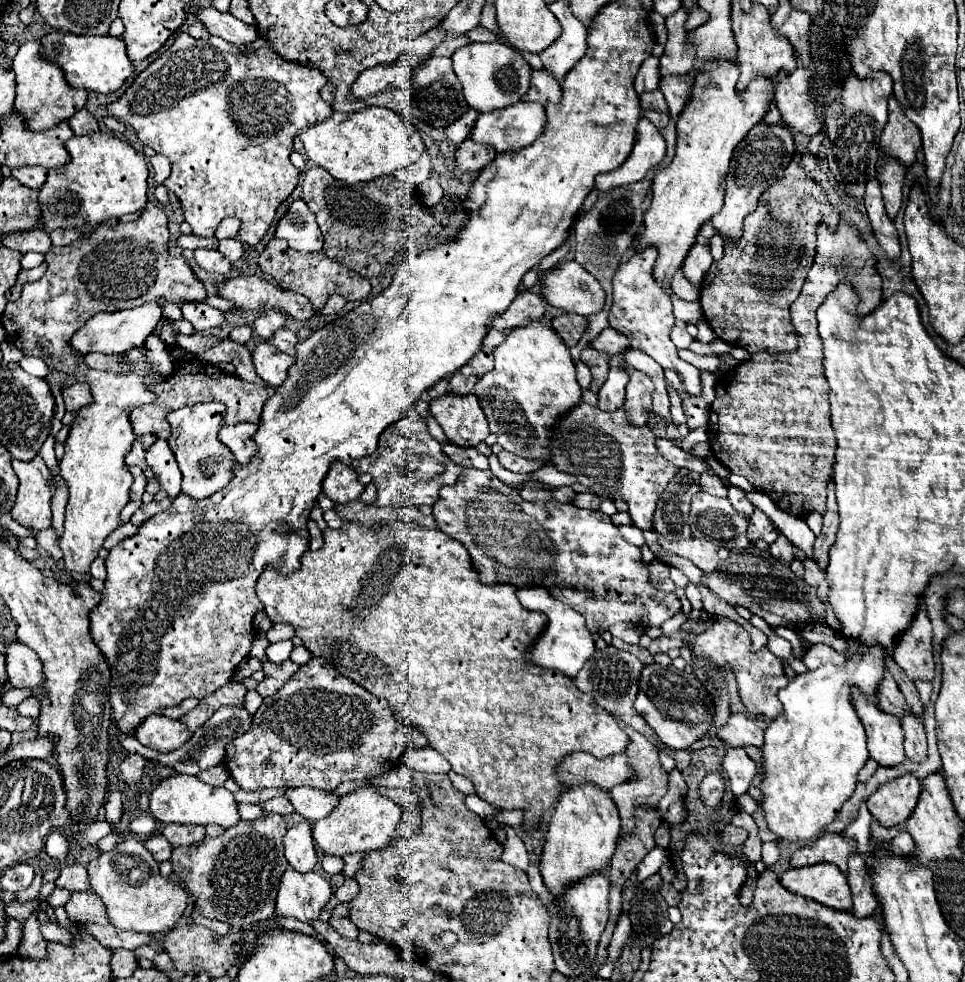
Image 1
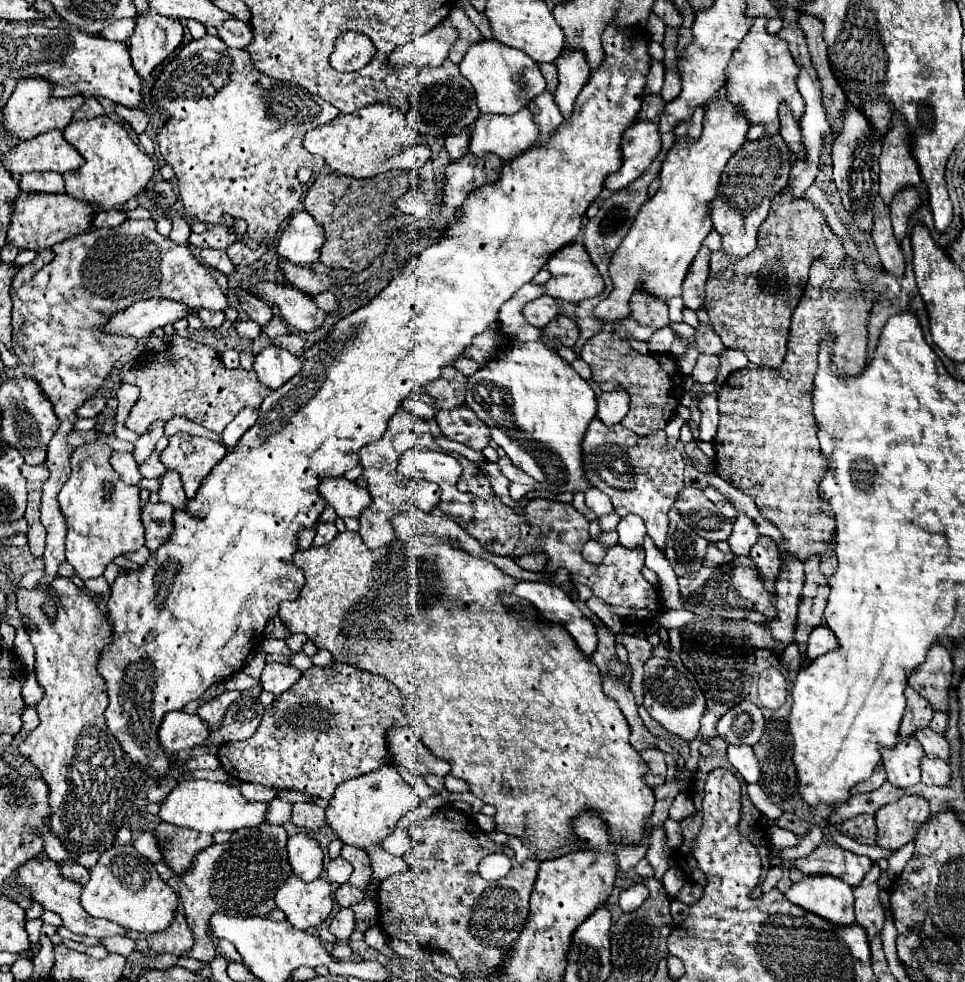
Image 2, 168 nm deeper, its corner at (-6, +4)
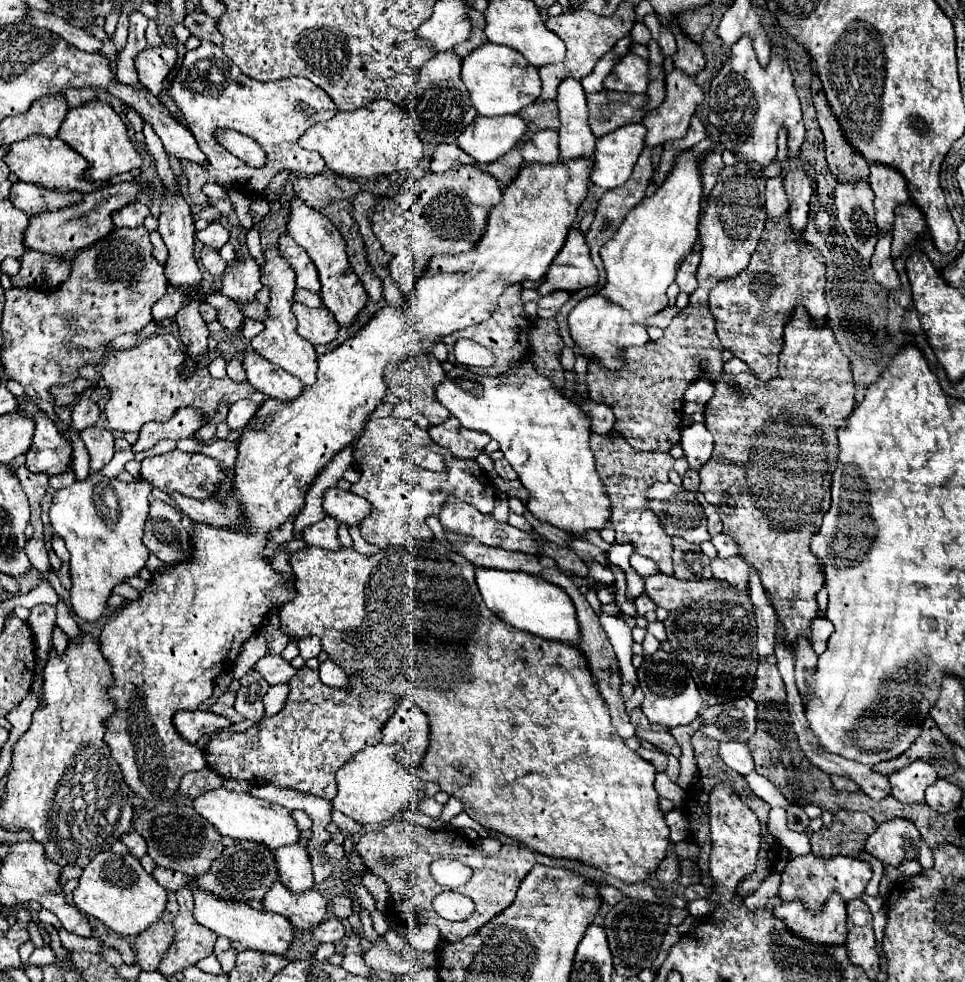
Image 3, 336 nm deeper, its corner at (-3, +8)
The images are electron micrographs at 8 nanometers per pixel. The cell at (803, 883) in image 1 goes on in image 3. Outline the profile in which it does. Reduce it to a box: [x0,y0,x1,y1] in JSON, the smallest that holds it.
[773,892,847,944]

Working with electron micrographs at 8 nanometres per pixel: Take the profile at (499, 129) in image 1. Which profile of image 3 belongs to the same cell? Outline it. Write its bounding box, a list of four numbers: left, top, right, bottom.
[457,116,527,164]

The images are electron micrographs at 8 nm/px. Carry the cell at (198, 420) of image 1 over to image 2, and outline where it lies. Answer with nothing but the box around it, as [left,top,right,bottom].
[160,434,226,498]

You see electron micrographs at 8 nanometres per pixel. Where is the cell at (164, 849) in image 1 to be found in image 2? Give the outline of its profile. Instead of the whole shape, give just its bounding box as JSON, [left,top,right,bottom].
[132,832,162,862]

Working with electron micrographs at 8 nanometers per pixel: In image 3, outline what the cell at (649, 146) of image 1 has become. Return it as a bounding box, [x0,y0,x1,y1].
[591,124,647,190]

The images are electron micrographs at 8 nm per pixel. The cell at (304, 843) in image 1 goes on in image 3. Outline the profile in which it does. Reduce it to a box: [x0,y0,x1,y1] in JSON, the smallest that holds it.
[275,844,313,892]

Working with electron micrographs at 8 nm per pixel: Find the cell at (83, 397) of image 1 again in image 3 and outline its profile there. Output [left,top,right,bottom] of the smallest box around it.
[71,398,99,432]

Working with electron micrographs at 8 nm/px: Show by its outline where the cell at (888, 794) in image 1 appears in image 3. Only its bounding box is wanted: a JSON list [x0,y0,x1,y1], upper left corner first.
[865,818,919,866]

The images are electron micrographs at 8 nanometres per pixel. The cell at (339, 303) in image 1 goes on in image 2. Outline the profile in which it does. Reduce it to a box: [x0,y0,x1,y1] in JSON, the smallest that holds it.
[314,292,336,312]

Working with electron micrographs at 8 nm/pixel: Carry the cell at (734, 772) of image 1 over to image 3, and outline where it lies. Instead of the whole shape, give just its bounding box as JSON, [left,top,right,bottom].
[719,742,753,776]

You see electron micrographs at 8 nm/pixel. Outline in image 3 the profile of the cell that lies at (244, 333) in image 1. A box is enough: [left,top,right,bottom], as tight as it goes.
[241,318,263,340]

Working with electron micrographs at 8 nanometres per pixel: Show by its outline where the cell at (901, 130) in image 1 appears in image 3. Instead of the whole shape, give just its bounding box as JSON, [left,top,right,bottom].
[869,162,909,230]

